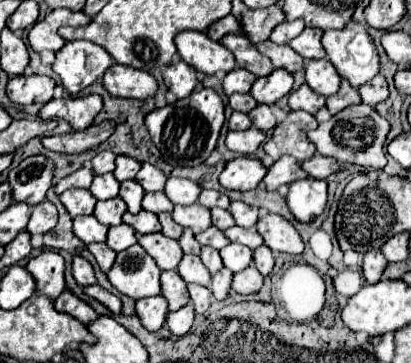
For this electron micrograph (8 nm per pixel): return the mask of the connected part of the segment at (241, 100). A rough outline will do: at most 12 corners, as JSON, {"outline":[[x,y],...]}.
{"outline":[[250,93],[230,95],[234,111],[248,113],[256,107],[256,99]]}

